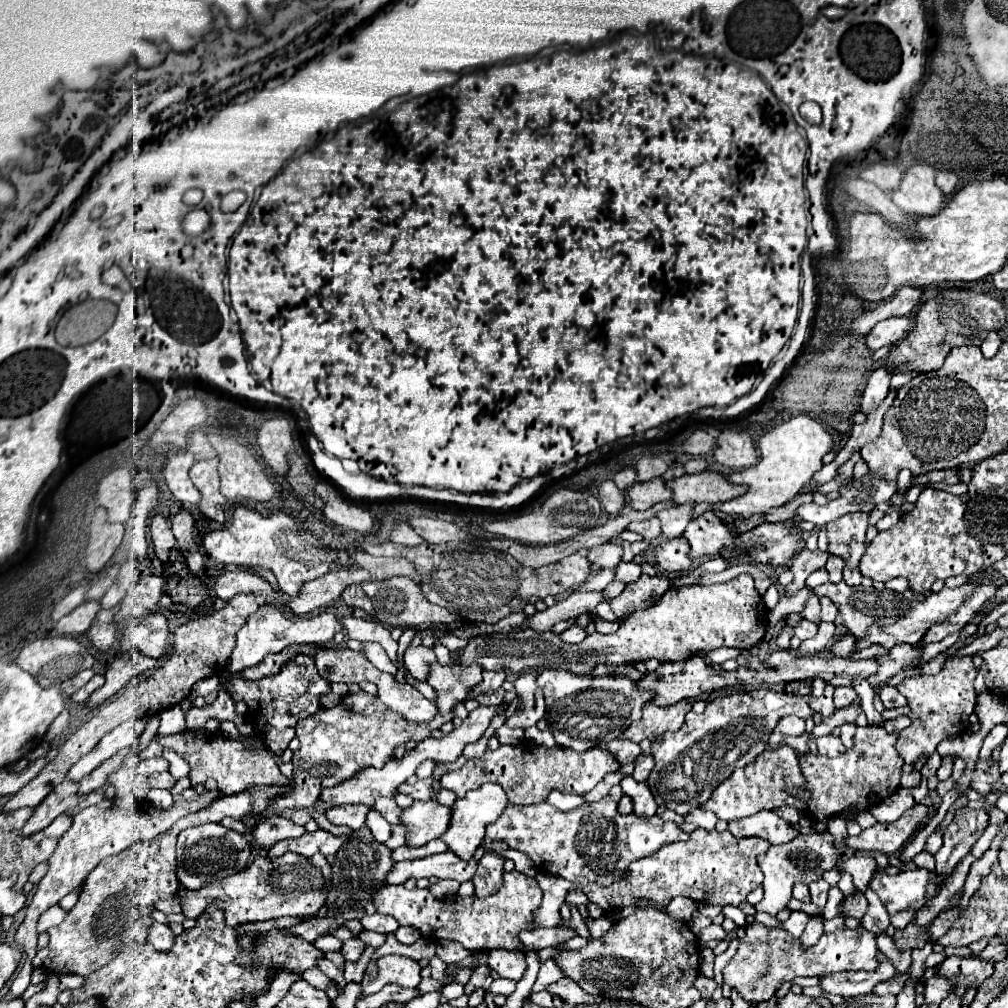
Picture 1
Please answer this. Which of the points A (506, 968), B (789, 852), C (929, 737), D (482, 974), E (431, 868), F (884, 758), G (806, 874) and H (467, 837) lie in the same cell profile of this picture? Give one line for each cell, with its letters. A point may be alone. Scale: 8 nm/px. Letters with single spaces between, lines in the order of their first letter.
A
B G
C
D
E
F
H

